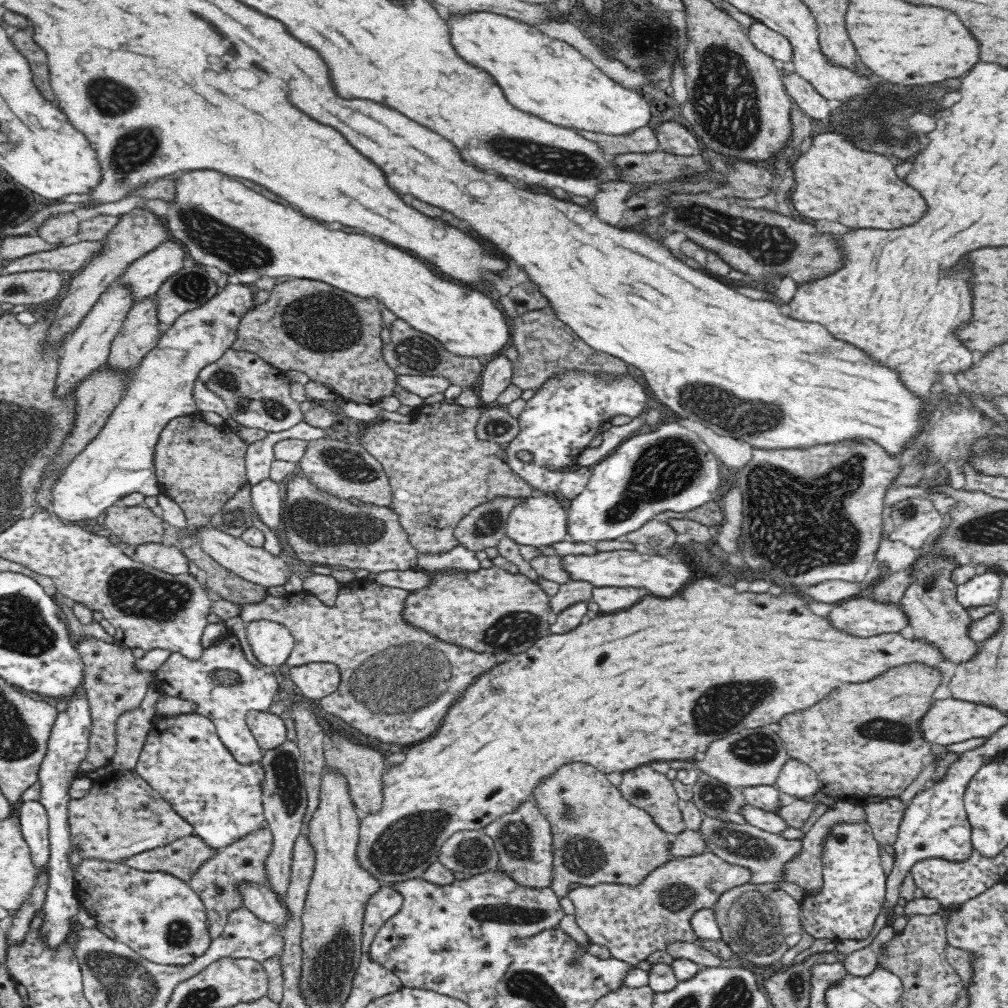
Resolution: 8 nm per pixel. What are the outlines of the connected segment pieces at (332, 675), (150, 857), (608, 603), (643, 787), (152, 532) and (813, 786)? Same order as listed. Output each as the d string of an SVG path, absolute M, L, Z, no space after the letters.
M314 662L292 667L288 683L307 699L321 699L338 690L341 683L340 669L330 662Z
M197 834L177 838L164 846L135 854L125 860L128 866L144 872L164 872L188 883L193 874L218 849L208 846Z
M596 587L592 601L599 606L600 614L623 611L634 606L640 599L638 588L630 587Z
M647 765L638 766L638 768L622 773L622 781L618 790L629 804L648 812L654 823L665 833L674 835L687 829L679 808L680 798L672 781L665 774L656 772Z
M114 504L108 507L102 519L106 529L125 544L161 544L164 538L163 520L143 504L131 507Z
M791 757L784 763L774 786L798 799L814 794L820 789L819 778L812 767Z

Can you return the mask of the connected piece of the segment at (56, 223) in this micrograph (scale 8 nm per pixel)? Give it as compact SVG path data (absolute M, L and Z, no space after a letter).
M72 212L52 214L36 228L37 234L50 244L71 242L78 232L78 218Z

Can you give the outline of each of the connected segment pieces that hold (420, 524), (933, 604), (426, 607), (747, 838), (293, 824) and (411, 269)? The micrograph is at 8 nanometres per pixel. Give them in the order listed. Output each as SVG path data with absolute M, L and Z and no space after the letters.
M444 400L430 405L424 404L422 407L412 409L409 422L392 420L370 422L357 440L382 465L392 487L390 507L398 514L400 525L419 557L424 554L446 554L454 550L457 546L454 530L460 520L468 516L477 506L495 498L525 499L536 494L533 488L504 462L500 445L481 439L477 434L482 409L482 407L447 403Z
M924 557L915 564L916 582L906 590L901 600L901 609L908 615L909 624L916 638L933 642L948 661L956 663L970 661L976 654L978 644L968 637L968 626L972 619L956 597L957 585L952 583L952 570L959 566L942 557Z
M493 566L477 570L474 574L464 576L464 573L431 573L434 584L426 590L412 591L405 602L403 617L410 624L435 634L444 642L451 642L462 648L478 650L494 655L513 652L516 655L524 653L540 638L548 636L549 625L553 620L551 597L526 575L511 573L502 567Z
M703 814L702 822L698 826L698 833L704 839L706 850L718 855L722 860L730 864L745 866L752 873L752 884L775 883L782 880L782 868L784 864L800 852L801 840L788 840L779 834L760 830L751 824L736 824L735 822L724 822L719 818L712 818Z
M286 739L276 748L263 750L260 767L264 769L264 780L260 782L262 808L269 829L273 834L273 849L267 858L268 886L279 896L284 897L291 876L291 862L296 839L303 830L303 822L308 808L308 791L304 786L304 761L300 749L294 741Z
M194 170L182 174L176 185L175 201L168 206L166 225L170 228L171 236L204 267L216 266L221 272L234 274L238 282L249 286L253 286L260 276L289 277L322 281L357 297L371 297L372 300L380 301L414 330L434 337L452 355L476 357L485 362L498 356L510 340L508 317L501 307L494 306L482 292L440 278L424 262L394 246L388 246L386 242L362 234L328 230L324 224L318 224L312 218L304 218L294 208L266 200L264 196L242 186L226 174L214 170Z

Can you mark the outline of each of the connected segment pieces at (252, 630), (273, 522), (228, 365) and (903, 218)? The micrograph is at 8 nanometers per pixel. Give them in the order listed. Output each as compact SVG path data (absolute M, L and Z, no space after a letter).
M257 620L245 624L246 639L260 665L276 670L287 663L295 640L292 633L280 623Z
M269 478L255 484L250 490L251 505L262 522L271 530L280 527L283 501L278 483Z
M230 348L216 362L205 366L199 378L225 402L229 415L246 428L258 428L268 433L282 432L302 422L303 412L290 394L291 380L285 371L273 367L260 355Z
M832 131L813 136L794 162L792 176L796 182L792 204L812 220L832 220L854 229L892 230L922 218L926 206L918 190L910 188L898 176L889 156L864 152L863 148Z

